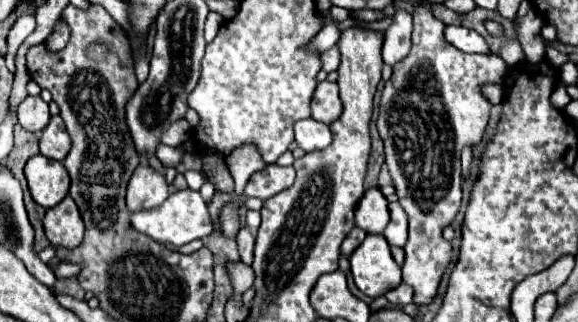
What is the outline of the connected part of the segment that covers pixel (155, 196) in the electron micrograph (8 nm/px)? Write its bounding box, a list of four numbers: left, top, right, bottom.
[126,166,170,212]

